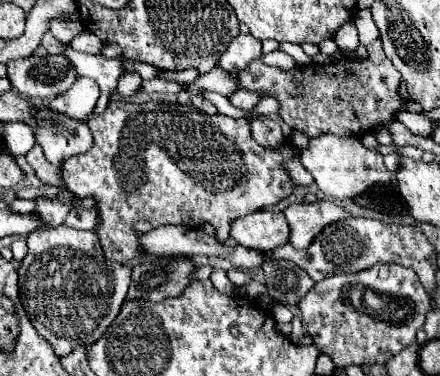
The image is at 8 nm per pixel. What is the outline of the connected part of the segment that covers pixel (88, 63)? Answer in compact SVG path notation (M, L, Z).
M62 43L62 47L64 47L64 55L72 63L76 75L78 77L90 77L90 79L94 79L100 85L102 97L96 103L100 107L104 107L108 103L108 97L116 89L116 81L118 81L120 71L124 67L130 69L130 71L140 73L142 79L156 79L156 73L160 71L160 69L150 67L150 65L134 65L132 61L124 61L124 57L120 57L120 59L106 59L102 55L80 53L80 51L74 51L70 47L70 43Z

